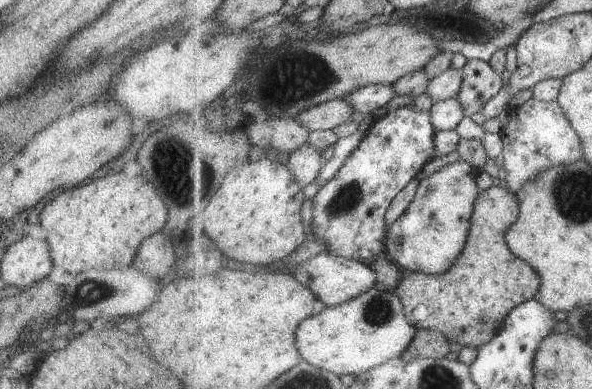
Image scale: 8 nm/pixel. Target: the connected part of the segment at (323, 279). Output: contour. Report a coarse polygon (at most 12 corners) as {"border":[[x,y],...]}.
{"border":[[329,252],[293,275],[327,307],[375,288],[371,264]]}

